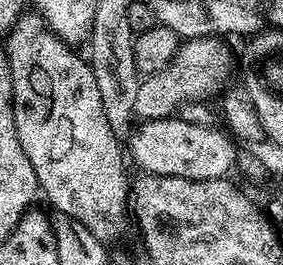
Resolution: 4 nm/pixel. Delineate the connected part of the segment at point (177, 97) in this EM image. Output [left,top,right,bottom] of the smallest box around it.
[134,36,230,121]

